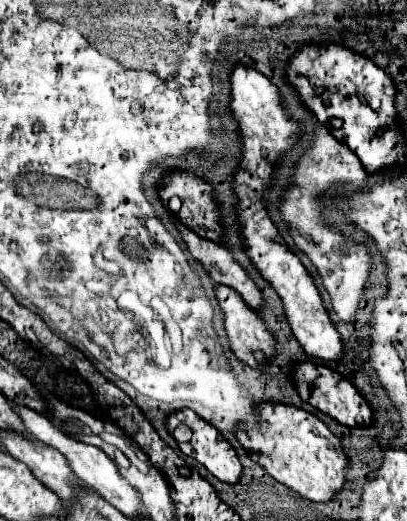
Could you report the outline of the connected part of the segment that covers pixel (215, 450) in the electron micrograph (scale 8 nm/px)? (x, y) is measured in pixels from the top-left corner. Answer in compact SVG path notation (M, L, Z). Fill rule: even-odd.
M181 409L169 415L167 429L173 433L173 429L185 423L193 431L191 447L195 451L195 459L207 467L209 473L213 473L223 483L237 483L243 473L243 465L239 461L237 451L233 451L231 443L207 421L203 421L197 413L191 409Z

